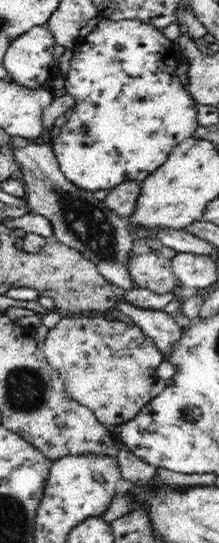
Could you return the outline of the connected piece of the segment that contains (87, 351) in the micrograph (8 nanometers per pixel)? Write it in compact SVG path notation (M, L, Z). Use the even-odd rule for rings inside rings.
M102 316L62 318L48 330L40 348L67 385L68 395L91 409L97 420L108 427L134 419L150 402L151 388L158 380L156 367L164 360L162 352L140 326Z

